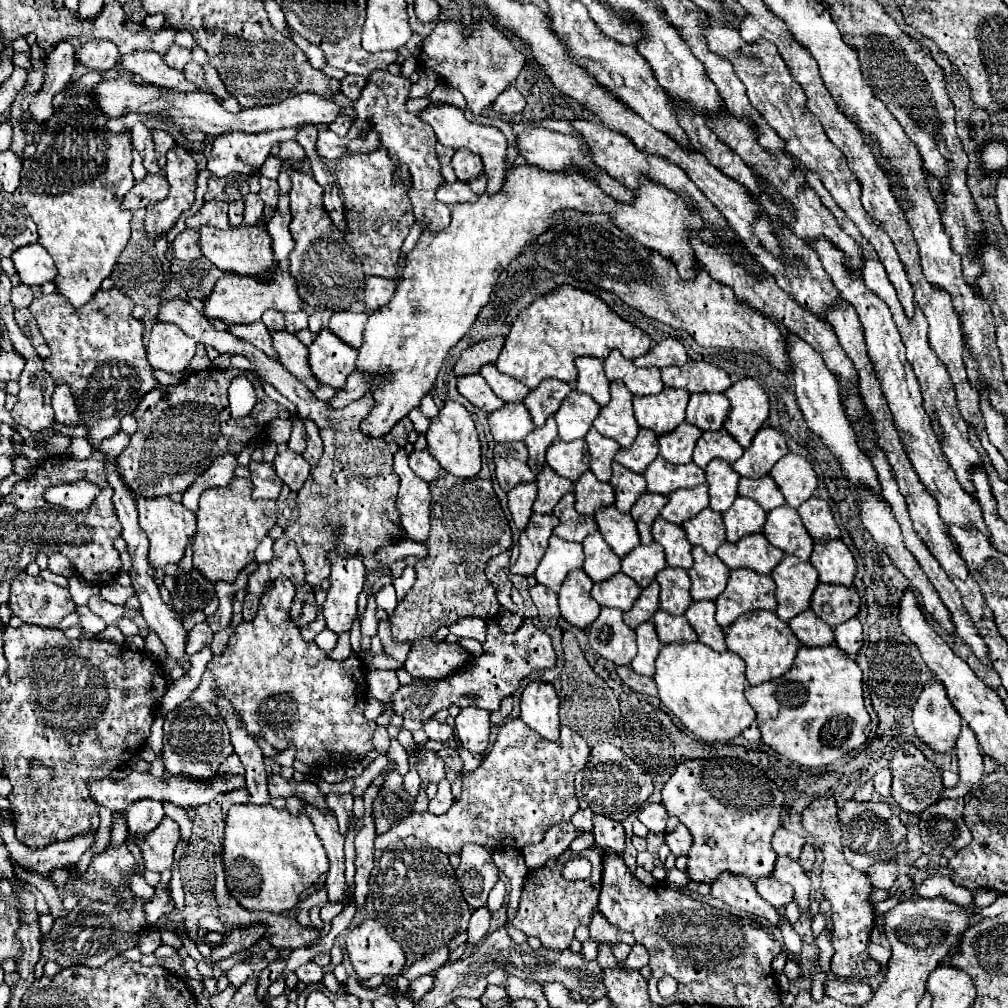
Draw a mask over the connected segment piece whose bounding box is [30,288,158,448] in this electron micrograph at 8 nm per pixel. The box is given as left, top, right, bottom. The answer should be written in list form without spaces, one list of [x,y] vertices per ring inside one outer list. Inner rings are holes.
[[[118,288],[98,290],[88,304],[74,308],[59,293],[42,295],[30,304],[30,312],[36,318],[40,332],[48,344],[51,354],[44,359],[44,370],[54,378],[56,384],[66,384],[76,400],[82,424],[88,428],[88,442],[98,448],[104,438],[110,438],[118,432],[120,420],[124,414],[136,410],[142,396],[158,386],[154,372],[146,360],[146,346],[142,342],[142,324],[132,316],[134,302],[124,296]]]

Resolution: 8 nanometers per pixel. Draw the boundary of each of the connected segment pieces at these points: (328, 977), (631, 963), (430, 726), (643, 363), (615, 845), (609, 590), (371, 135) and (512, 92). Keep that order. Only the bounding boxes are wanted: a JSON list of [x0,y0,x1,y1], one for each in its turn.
[[321,973,346,994],[626,944,650,970],[422,718,454,742],[634,338,688,368],[594,816,626,854],[592,572,640,610],[347,130,380,153],[492,88,526,116]]

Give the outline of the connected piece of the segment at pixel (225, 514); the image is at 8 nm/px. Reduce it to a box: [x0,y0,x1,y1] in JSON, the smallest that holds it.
[194,478,276,584]

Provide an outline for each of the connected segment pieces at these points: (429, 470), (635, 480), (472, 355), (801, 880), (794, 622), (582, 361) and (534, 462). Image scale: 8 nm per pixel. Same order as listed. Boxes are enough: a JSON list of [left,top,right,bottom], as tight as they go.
[[410,450,442,482],[610,462,646,512],[454,336,504,376],[772,856,812,914],[788,608,834,646],[576,356,610,406],[524,416,558,474]]

